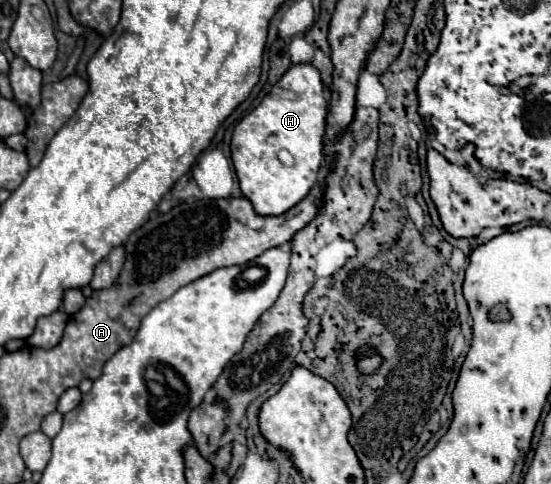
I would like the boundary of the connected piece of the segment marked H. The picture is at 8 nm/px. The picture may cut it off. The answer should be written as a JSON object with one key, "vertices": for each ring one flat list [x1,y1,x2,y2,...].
{"vertices":[[293,64,263,102,235,126,231,136,231,160,241,194,253,204,259,216,279,216,287,212,317,184,323,166,325,116,327,98,319,70,313,64]]}

